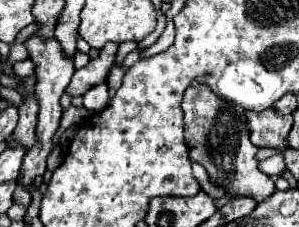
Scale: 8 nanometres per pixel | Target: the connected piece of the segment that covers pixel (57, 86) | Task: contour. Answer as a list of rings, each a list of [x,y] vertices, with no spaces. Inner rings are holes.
[[[31,35],[25,43],[23,43],[29,51],[29,59],[35,63],[35,97],[39,101],[39,115],[37,115],[37,145],[23,157],[23,167],[21,167],[21,183],[27,187],[29,183],[33,183],[37,177],[41,177],[47,169],[47,155],[51,153],[51,139],[59,127],[59,119],[61,119],[61,105],[59,105],[59,97],[63,95],[63,91],[67,89],[71,75],[75,73],[75,65],[73,59],[65,57],[65,51],[61,49],[59,41],[55,37],[45,39],[39,35]]]

